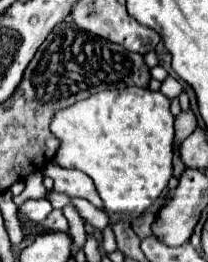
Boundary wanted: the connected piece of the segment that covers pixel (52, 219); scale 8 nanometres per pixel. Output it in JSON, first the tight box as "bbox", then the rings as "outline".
{"bbox":[33,209,69,231],"outline":[[[53,209],[53,211],[43,219],[43,221],[39,221],[39,223],[33,221],[33,225],[45,227],[45,229],[49,229],[49,231],[53,231],[53,229],[57,229],[57,231],[69,231],[67,219],[65,219],[65,215],[63,215],[61,209]]]}

